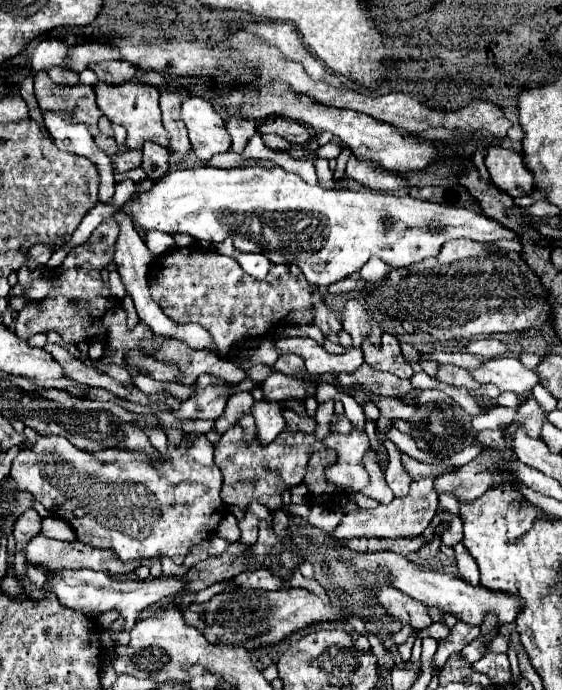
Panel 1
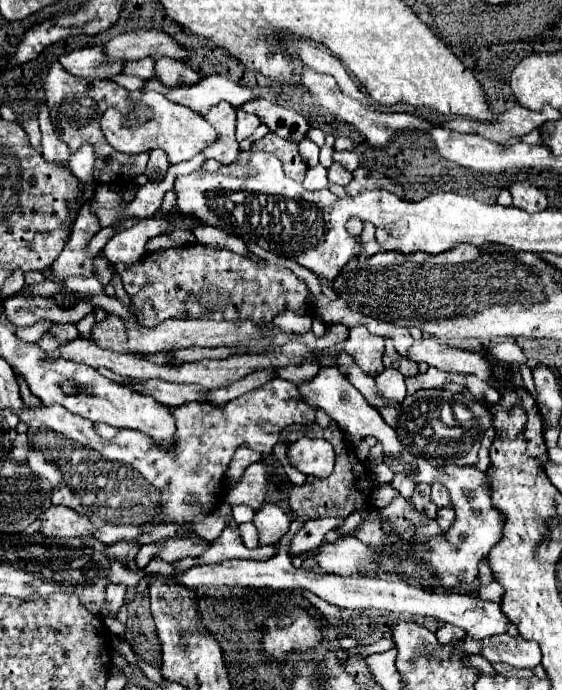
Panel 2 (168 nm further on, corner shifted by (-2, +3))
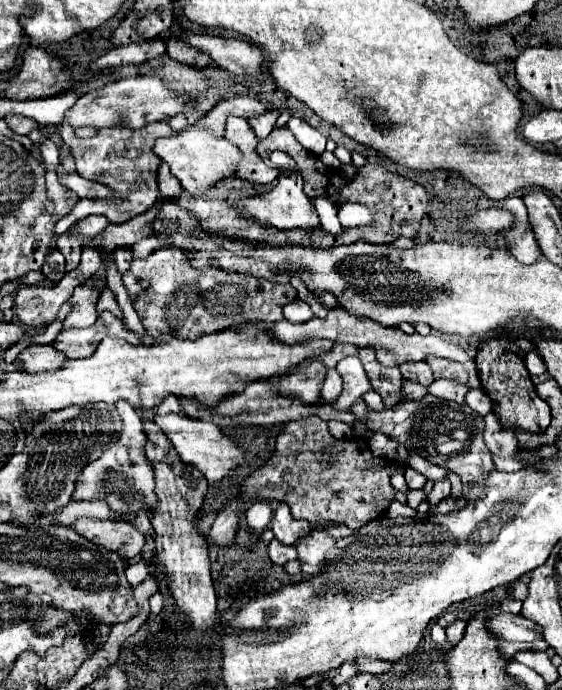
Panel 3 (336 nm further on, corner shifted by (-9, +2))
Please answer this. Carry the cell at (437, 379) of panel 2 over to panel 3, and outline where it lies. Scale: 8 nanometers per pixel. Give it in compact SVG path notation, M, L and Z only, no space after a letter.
M404 382L404 386L402 386L402 394L404 394L404 398L406 400L418 400L418 398L422 398L422 396L426 396L428 394L428 390L426 388L422 388L420 384L414 384L414 382Z

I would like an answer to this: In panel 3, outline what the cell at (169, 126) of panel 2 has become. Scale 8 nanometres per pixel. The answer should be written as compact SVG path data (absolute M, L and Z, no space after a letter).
M188 128L178 132L176 136L158 140L154 146L154 154L158 154L170 166L170 172L180 180L182 188L194 198L204 196L204 192L210 186L218 184L224 178L236 178L238 162L242 158L240 150L234 144L230 144L226 138L214 138L204 128Z

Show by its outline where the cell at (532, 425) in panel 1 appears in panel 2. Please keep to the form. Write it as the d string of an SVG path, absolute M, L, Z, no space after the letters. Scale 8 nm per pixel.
M435 483L433 485L433 491L431 491L431 501L437 505L437 507L449 507L449 493L443 485Z

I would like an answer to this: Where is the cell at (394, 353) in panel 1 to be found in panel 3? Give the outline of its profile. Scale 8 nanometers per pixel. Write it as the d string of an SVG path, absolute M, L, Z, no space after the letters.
M410 362L410 364L402 364L400 366L400 372L406 380L412 380L412 382L418 382L422 386L430 386L434 382L434 376L432 376L432 370L426 362Z

